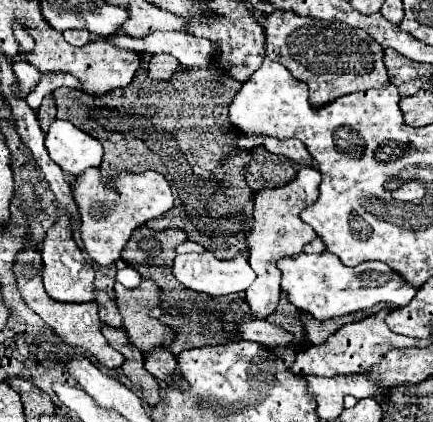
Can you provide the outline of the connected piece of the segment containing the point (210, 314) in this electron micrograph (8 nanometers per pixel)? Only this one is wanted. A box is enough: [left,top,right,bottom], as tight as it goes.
[135,267,251,355]

